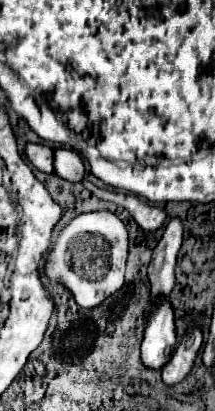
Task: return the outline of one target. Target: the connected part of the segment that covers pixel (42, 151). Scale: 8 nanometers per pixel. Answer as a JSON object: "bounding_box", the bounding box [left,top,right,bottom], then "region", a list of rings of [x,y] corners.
{"bounding_box":[26,144,54,174],"region":[[[26,144],[26,156],[28,160],[46,174],[54,174],[54,150],[50,146],[42,144]]]}

